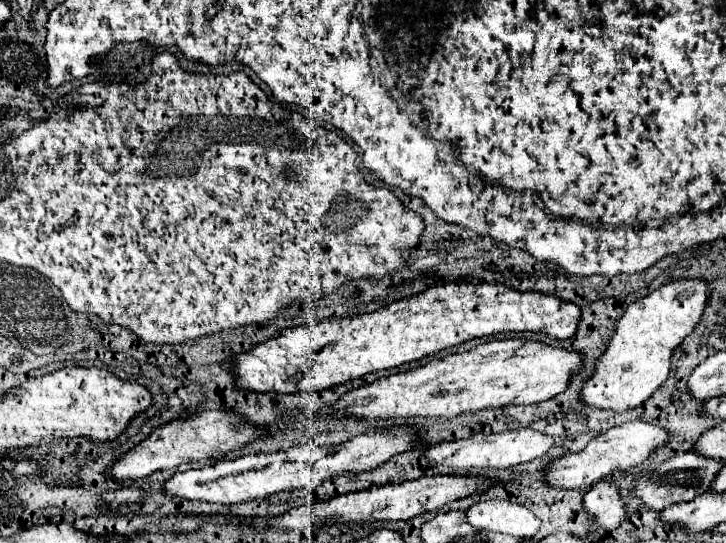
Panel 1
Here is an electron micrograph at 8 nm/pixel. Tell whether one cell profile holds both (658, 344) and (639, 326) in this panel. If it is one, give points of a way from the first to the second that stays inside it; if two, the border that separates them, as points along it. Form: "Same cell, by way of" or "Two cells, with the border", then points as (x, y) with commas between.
Same cell, by way of (651, 331)

